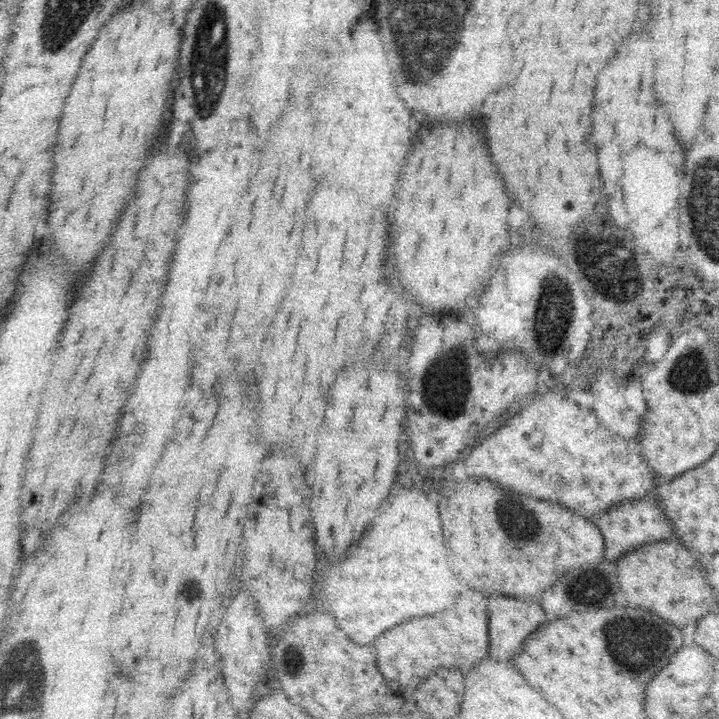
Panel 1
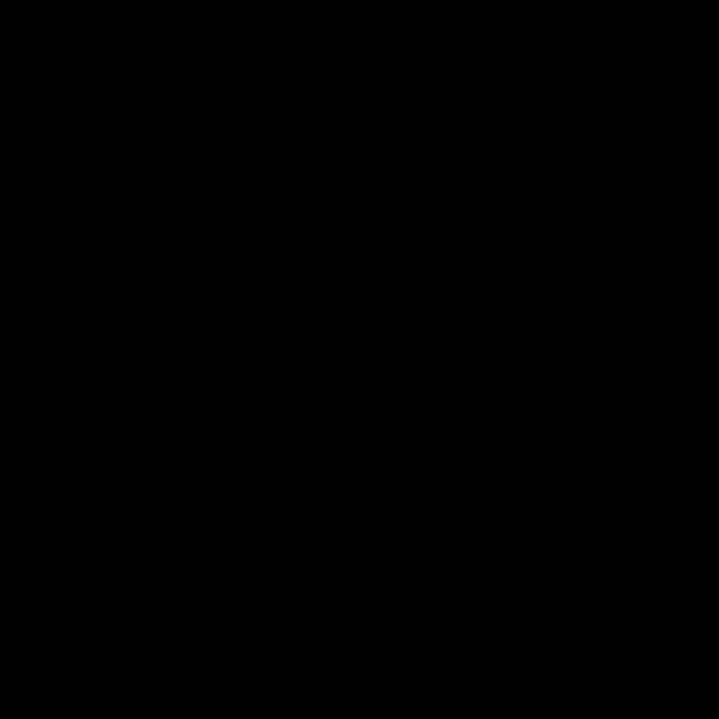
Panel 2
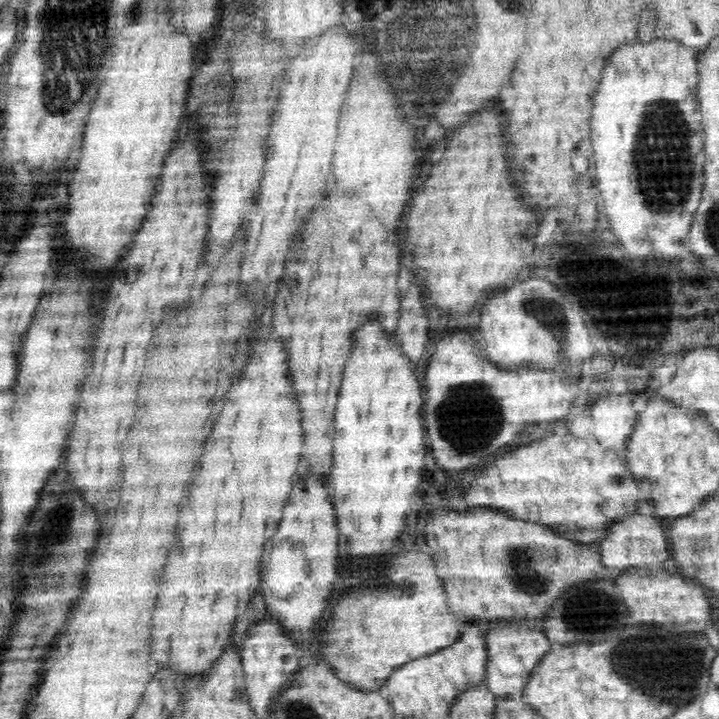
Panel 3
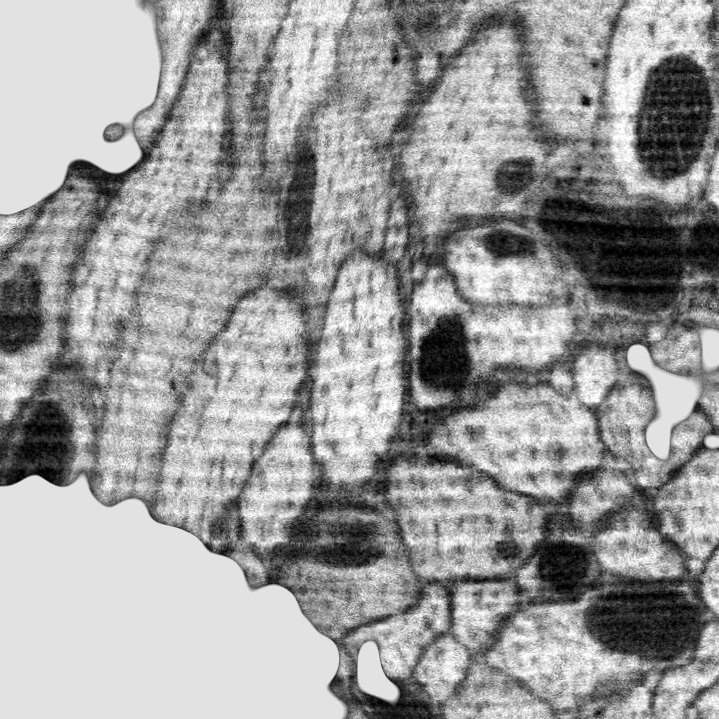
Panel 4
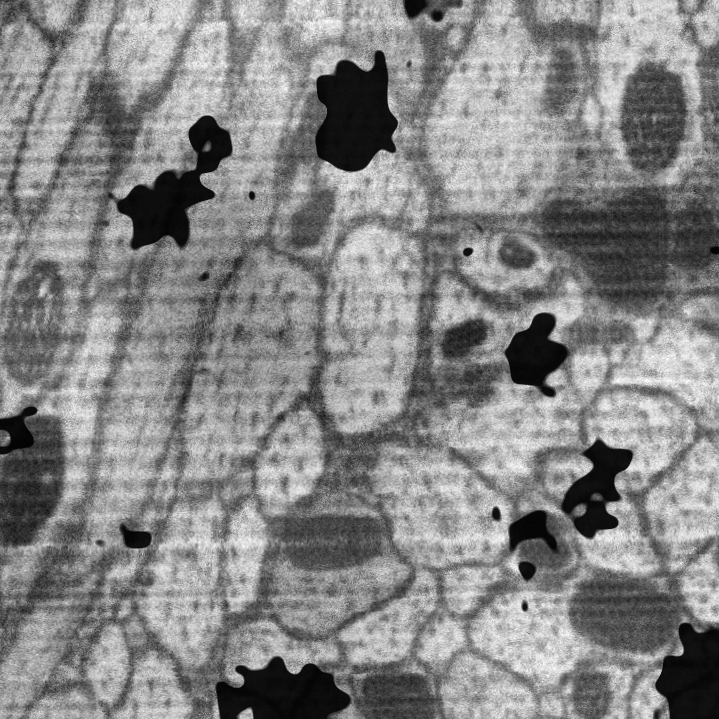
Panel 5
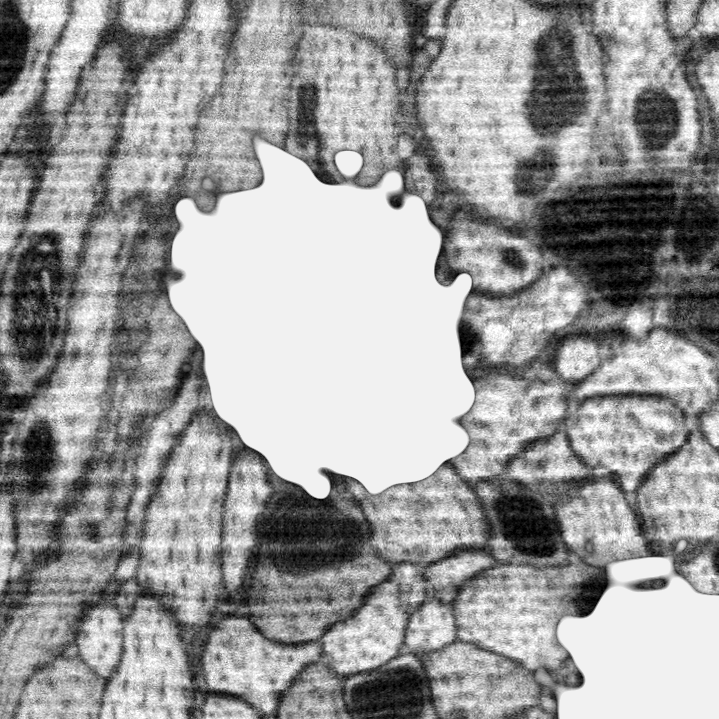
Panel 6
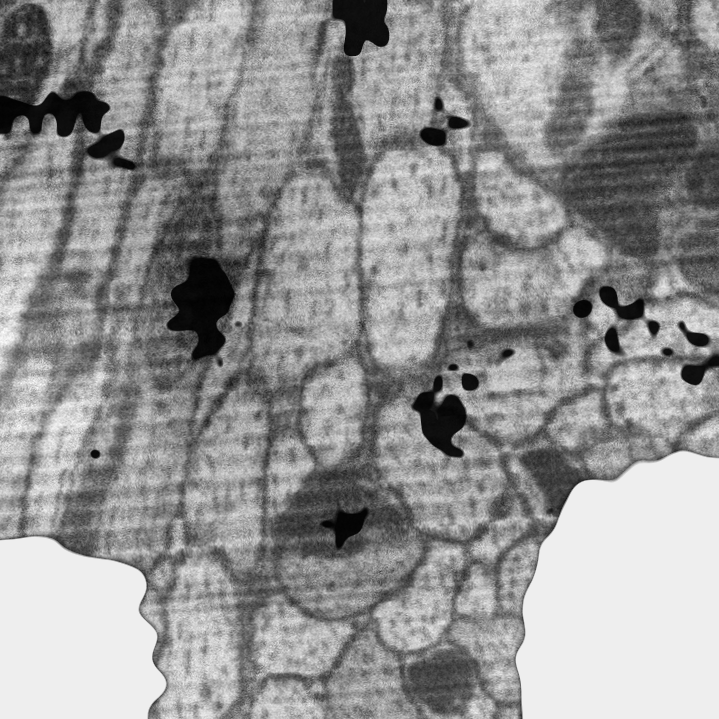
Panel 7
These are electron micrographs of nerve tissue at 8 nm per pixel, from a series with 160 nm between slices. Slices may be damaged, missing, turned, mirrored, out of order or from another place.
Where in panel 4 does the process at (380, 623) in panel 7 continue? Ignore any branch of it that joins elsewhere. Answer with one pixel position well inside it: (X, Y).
(392, 649)

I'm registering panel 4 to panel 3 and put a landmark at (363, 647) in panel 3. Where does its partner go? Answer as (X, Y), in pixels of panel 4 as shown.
(336, 605)

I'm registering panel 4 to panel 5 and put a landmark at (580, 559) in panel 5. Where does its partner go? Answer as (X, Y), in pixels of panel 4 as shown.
(588, 561)

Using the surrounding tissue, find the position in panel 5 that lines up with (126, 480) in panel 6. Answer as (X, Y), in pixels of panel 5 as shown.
(122, 486)

